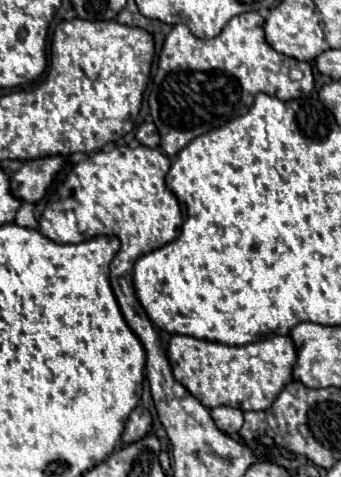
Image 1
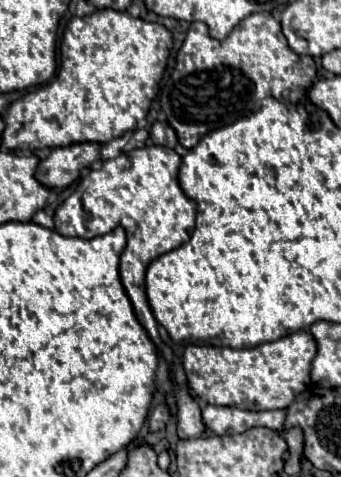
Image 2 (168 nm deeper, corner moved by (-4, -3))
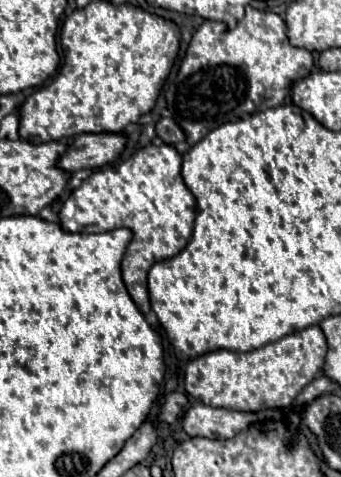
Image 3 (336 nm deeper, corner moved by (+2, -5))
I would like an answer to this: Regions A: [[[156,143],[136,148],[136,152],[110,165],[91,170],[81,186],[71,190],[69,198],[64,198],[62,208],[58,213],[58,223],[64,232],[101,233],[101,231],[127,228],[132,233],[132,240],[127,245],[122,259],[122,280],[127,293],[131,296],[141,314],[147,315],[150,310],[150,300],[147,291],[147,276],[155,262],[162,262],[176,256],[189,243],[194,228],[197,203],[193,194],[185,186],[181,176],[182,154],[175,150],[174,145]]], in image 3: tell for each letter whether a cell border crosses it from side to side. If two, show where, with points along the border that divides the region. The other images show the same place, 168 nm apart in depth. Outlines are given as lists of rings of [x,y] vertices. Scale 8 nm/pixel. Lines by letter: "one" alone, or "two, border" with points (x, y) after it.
A: one

